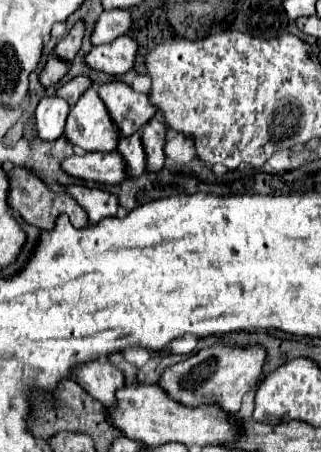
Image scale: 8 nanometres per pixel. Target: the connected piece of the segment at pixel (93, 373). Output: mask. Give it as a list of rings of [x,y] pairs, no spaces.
[[[100,359],[90,365],[80,365],[72,375],[94,399],[98,399],[106,407],[116,405],[116,391],[124,387],[124,373],[114,367],[110,361]]]

